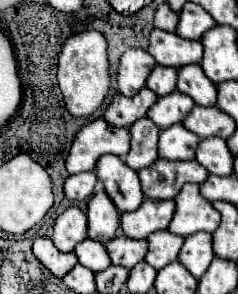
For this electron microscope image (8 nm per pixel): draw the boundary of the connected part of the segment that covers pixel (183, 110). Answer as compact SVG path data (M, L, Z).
M171 92L163 98L159 98L147 116L161 128L169 128L173 124L179 124L185 120L185 116L191 112L195 102L189 96L183 96L183 92Z

